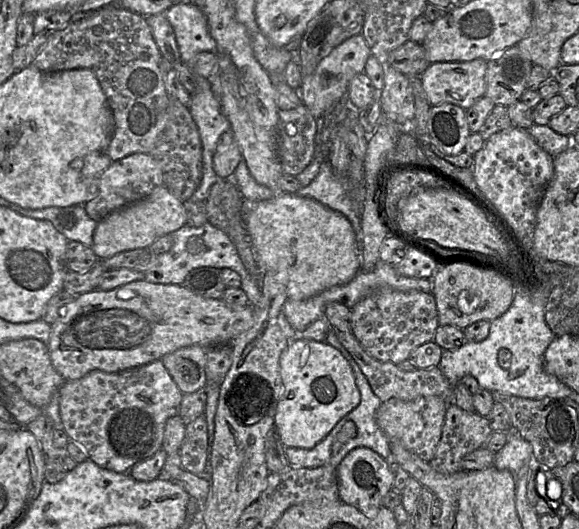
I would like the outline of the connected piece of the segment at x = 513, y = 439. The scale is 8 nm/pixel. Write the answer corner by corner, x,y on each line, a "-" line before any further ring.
516,429
503,432
508,433
508,441
503,449
495,454
493,466
498,470
508,470
516,476
517,472
534,456
533,449

